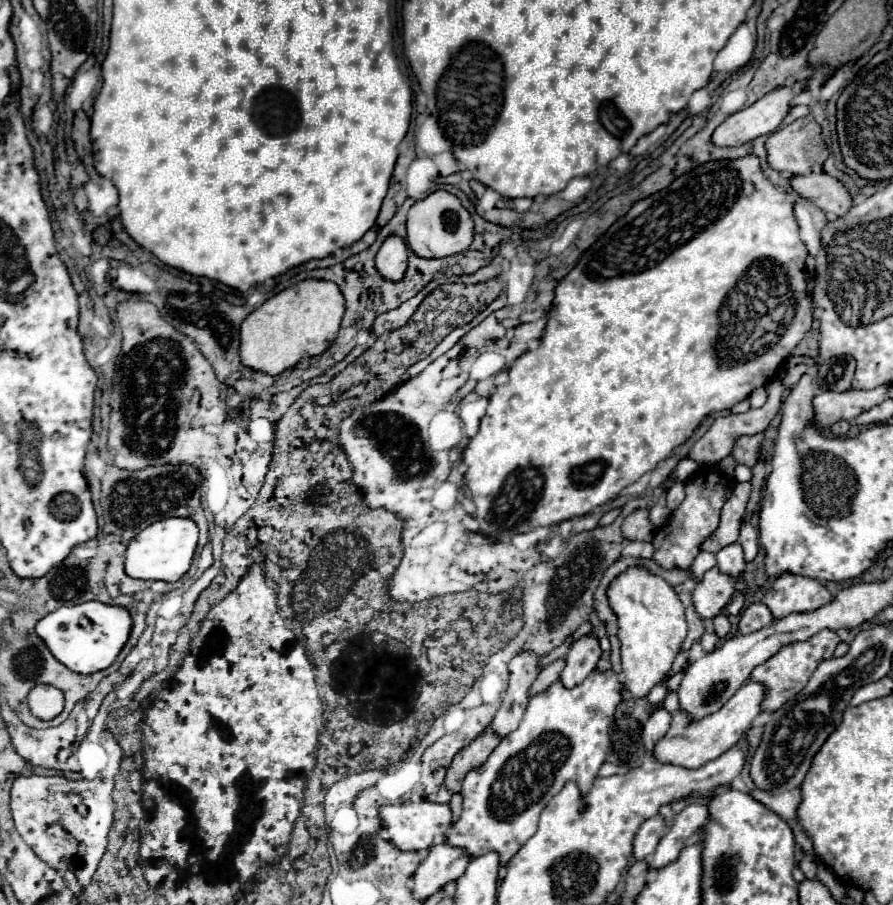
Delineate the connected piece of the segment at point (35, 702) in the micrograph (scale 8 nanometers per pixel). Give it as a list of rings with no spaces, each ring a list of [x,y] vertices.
[[[36,684],[30,690],[26,704],[28,704],[28,710],[32,712],[32,716],[36,716],[40,720],[52,720],[62,712],[64,696],[58,688],[50,686],[50,684]]]

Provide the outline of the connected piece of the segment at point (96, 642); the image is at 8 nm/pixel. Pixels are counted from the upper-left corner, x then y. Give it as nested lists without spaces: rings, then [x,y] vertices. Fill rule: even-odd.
[[[92,600],[68,608],[68,612],[46,614],[42,620],[36,622],[34,630],[60,664],[78,674],[92,674],[108,668],[116,660],[118,652],[128,640],[130,624],[132,618],[124,608]]]

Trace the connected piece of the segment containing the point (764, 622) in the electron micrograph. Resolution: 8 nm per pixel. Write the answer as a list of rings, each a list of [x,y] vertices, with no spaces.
[[[752,602],[750,606],[744,608],[740,622],[738,622],[738,632],[740,634],[752,634],[758,632],[766,626],[770,626],[774,620],[770,616],[770,610],[762,602]]]

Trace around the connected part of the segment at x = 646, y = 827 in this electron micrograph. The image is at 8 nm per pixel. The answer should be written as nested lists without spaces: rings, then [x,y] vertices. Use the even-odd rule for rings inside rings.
[[[660,814],[648,818],[634,838],[634,858],[644,860],[646,856],[654,854],[654,848],[658,846],[664,830],[666,830],[666,822]]]

